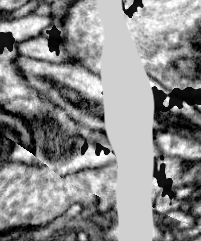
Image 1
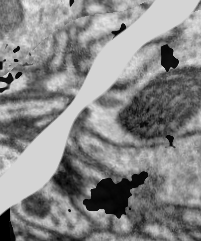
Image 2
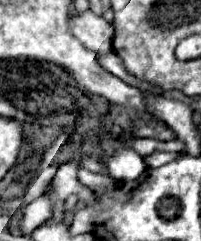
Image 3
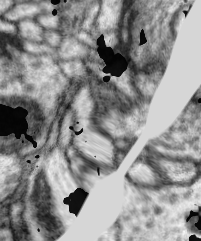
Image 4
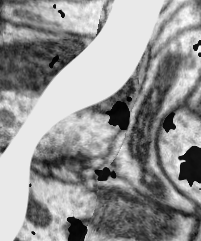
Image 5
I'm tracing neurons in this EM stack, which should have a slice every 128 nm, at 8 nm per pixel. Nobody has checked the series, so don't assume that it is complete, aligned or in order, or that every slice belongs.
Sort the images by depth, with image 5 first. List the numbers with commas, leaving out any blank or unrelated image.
5, 4, 3, 2, 1

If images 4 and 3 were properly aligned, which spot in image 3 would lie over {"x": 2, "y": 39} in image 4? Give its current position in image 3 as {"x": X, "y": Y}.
{"x": 26, "y": 4}

